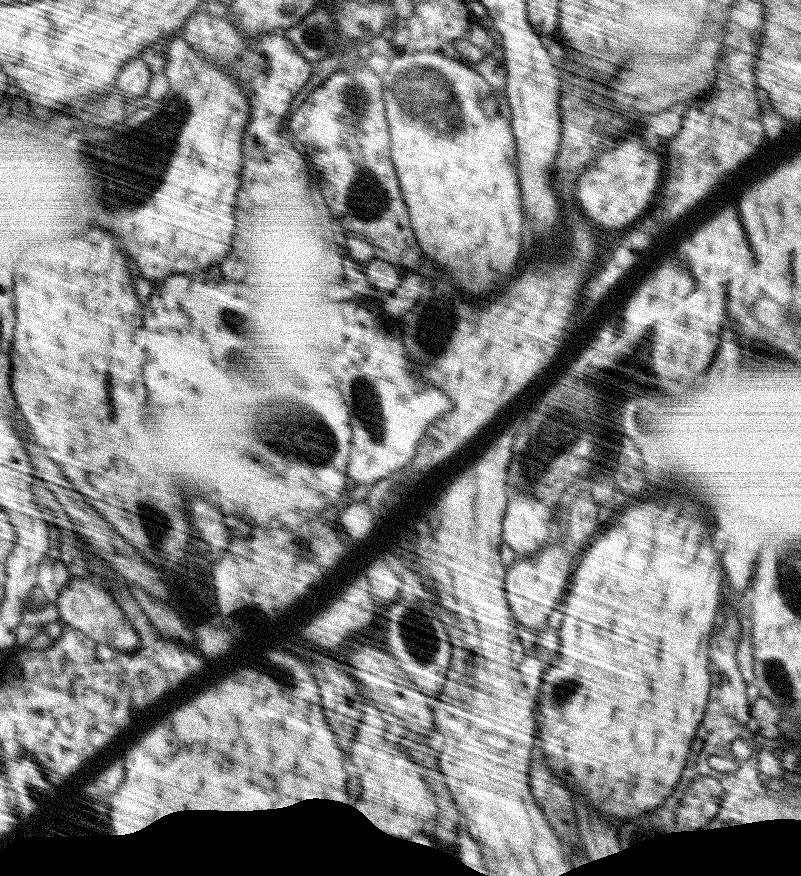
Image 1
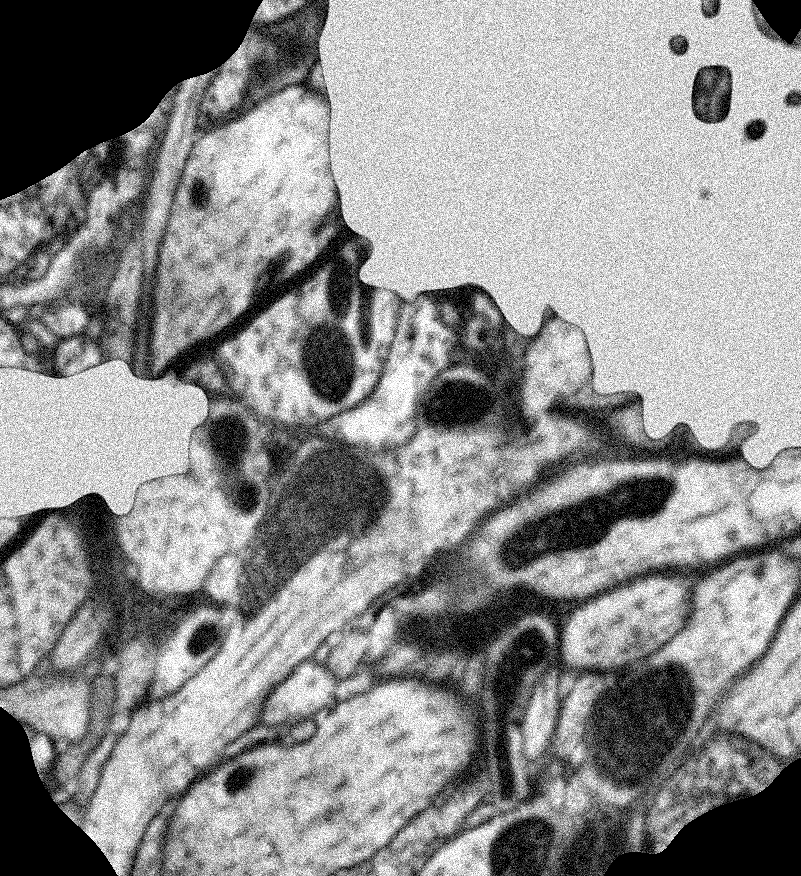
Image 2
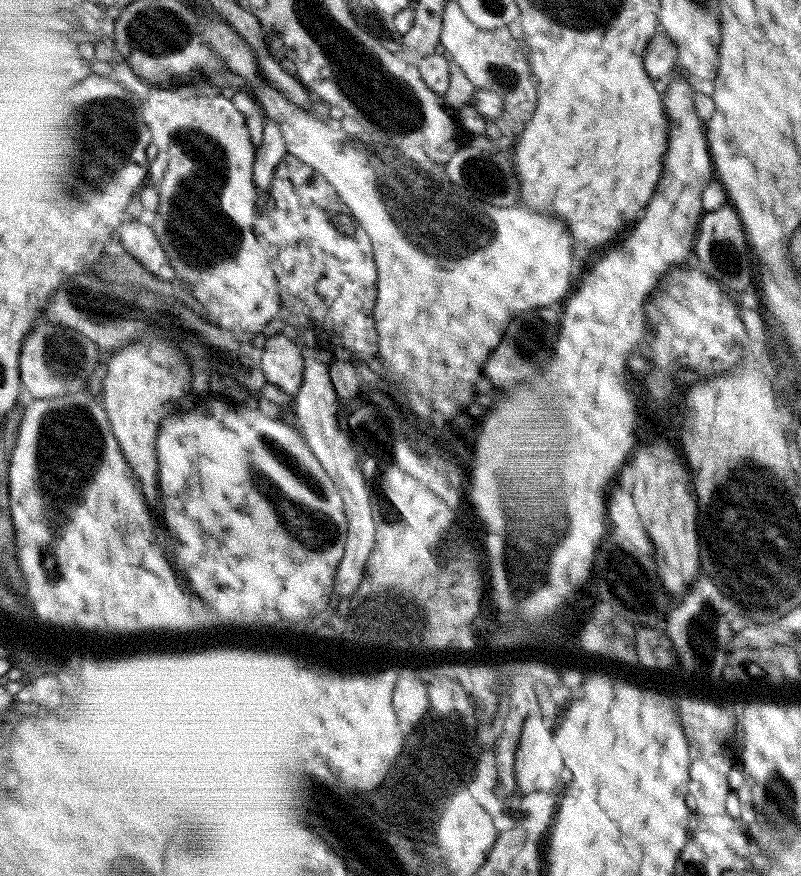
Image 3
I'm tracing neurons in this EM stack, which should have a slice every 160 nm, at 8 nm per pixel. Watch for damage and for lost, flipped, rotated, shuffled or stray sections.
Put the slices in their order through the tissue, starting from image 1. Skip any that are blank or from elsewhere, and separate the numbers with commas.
1, 2, 3

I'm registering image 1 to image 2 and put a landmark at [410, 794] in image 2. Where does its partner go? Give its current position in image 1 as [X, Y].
[686, 634]

